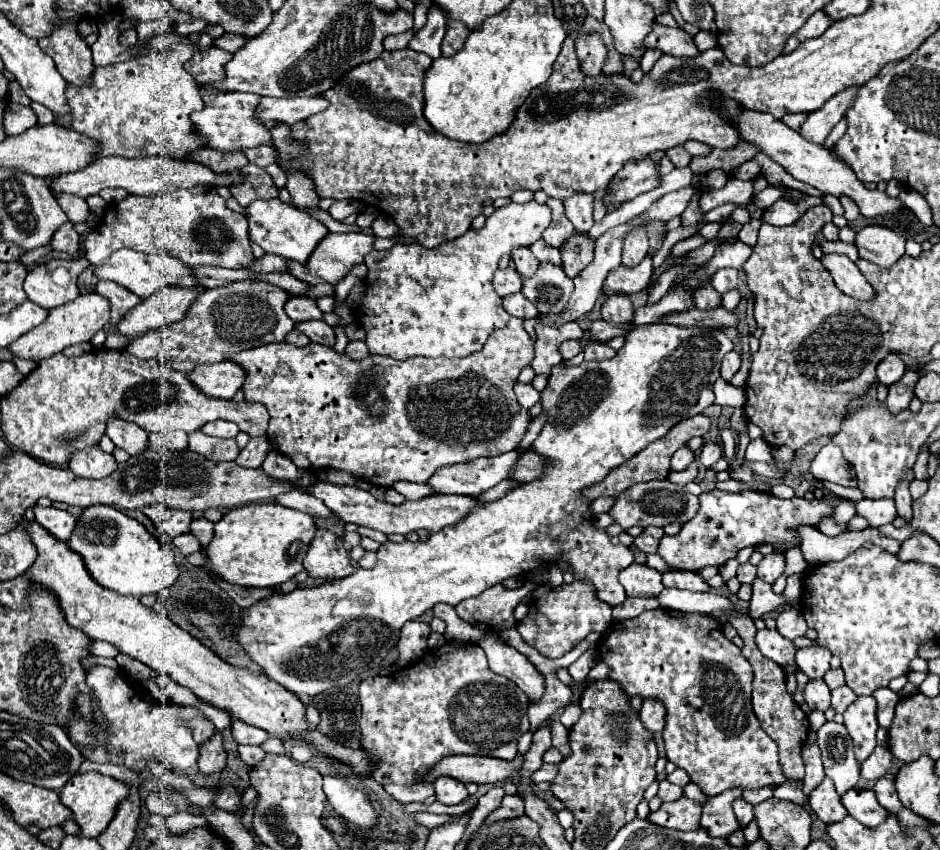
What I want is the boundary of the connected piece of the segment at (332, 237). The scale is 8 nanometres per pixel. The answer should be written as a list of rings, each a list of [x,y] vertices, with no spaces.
[[[351,232],[351,234],[327,234],[317,248],[311,252],[311,258],[305,264],[297,264],[297,262],[287,262],[289,264],[289,274],[293,274],[297,280],[313,286],[313,284],[337,284],[339,280],[343,280],[343,276],[355,266],[363,262],[363,256],[367,252],[373,250],[373,240],[375,236],[363,234],[363,232]]]

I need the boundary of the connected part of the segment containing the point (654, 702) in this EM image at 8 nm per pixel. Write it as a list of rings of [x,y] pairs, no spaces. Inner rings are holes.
[[[657,698],[643,700],[643,706],[641,706],[641,722],[653,734],[661,732],[663,726],[665,726],[665,706]]]

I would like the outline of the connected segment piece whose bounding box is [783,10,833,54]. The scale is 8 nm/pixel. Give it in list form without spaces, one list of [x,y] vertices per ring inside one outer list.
[[[823,10],[815,12],[815,14],[803,24],[803,28],[797,30],[797,32],[785,42],[785,46],[783,46],[783,54],[789,54],[791,50],[795,50],[799,44],[803,44],[803,42],[809,40],[809,38],[817,38],[817,36],[821,36],[831,24],[833,24],[833,20],[827,18],[827,14],[825,14]]]

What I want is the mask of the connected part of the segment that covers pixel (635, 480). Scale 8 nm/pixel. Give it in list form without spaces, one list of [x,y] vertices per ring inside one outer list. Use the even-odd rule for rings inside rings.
[[[703,414],[693,416],[693,418],[685,418],[683,422],[679,422],[679,426],[673,426],[671,432],[665,438],[651,442],[647,448],[643,448],[639,454],[635,454],[635,458],[629,458],[623,466],[611,470],[611,474],[603,482],[599,482],[597,486],[591,486],[591,490],[585,490],[587,498],[617,496],[617,494],[621,494],[623,490],[627,490],[633,484],[641,484],[641,482],[649,482],[649,480],[665,480],[667,474],[669,474],[669,462],[671,462],[671,456],[675,454],[675,450],[679,446],[683,446],[687,440],[695,438],[695,436],[705,436],[709,426],[711,426],[711,420],[707,416],[703,416]]]

